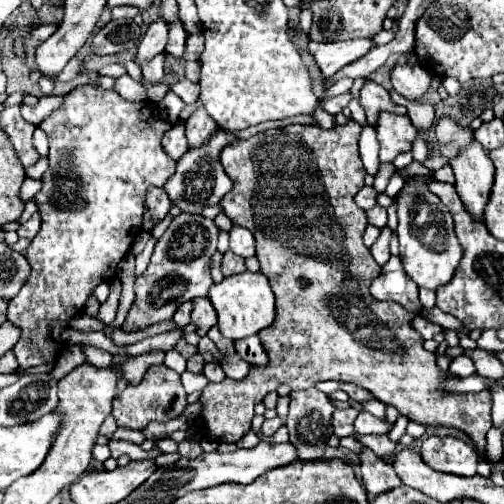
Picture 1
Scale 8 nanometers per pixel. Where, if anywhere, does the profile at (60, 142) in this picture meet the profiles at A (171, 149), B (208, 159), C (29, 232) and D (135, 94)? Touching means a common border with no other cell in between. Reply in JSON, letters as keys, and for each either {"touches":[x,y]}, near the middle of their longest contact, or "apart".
{"A":{"touches":[163,146]},"B":{"touches":[170,175]},"C":{"touches":[40,224]},"D":{"touches":[127,99]}}

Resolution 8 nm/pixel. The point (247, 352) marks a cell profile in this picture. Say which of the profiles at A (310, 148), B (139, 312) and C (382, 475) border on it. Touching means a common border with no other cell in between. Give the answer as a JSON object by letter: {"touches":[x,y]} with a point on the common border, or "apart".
{"A":{"touches":[265,351]},"B":"apart","C":"apart"}

